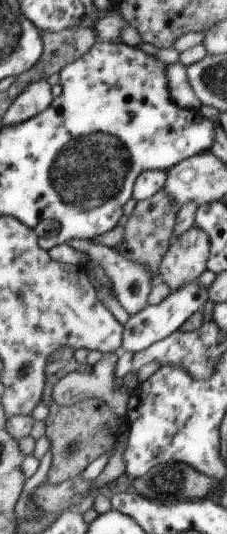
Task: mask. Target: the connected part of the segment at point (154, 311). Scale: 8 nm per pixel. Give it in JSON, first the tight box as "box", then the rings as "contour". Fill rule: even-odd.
{"box":[123,278,208,354],"contour":[[[199,278],[190,284],[186,284],[186,286],[182,286],[182,288],[178,288],[178,290],[171,290],[170,294],[160,304],[147,305],[123,324],[123,352],[136,354],[136,352],[160,342],[163,338],[170,336],[172,332],[180,329],[188,317],[192,316],[208,301],[208,291],[205,287],[200,286]]]}

